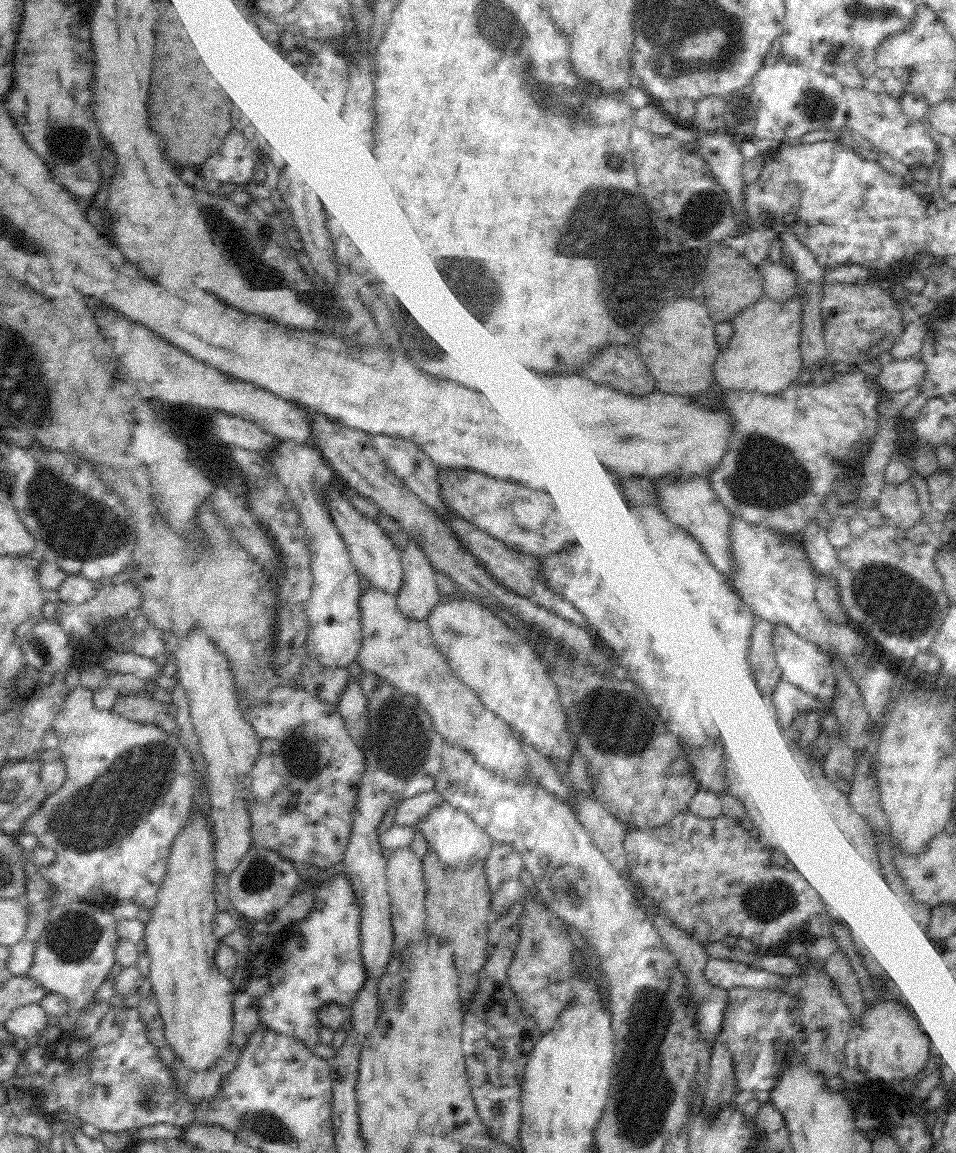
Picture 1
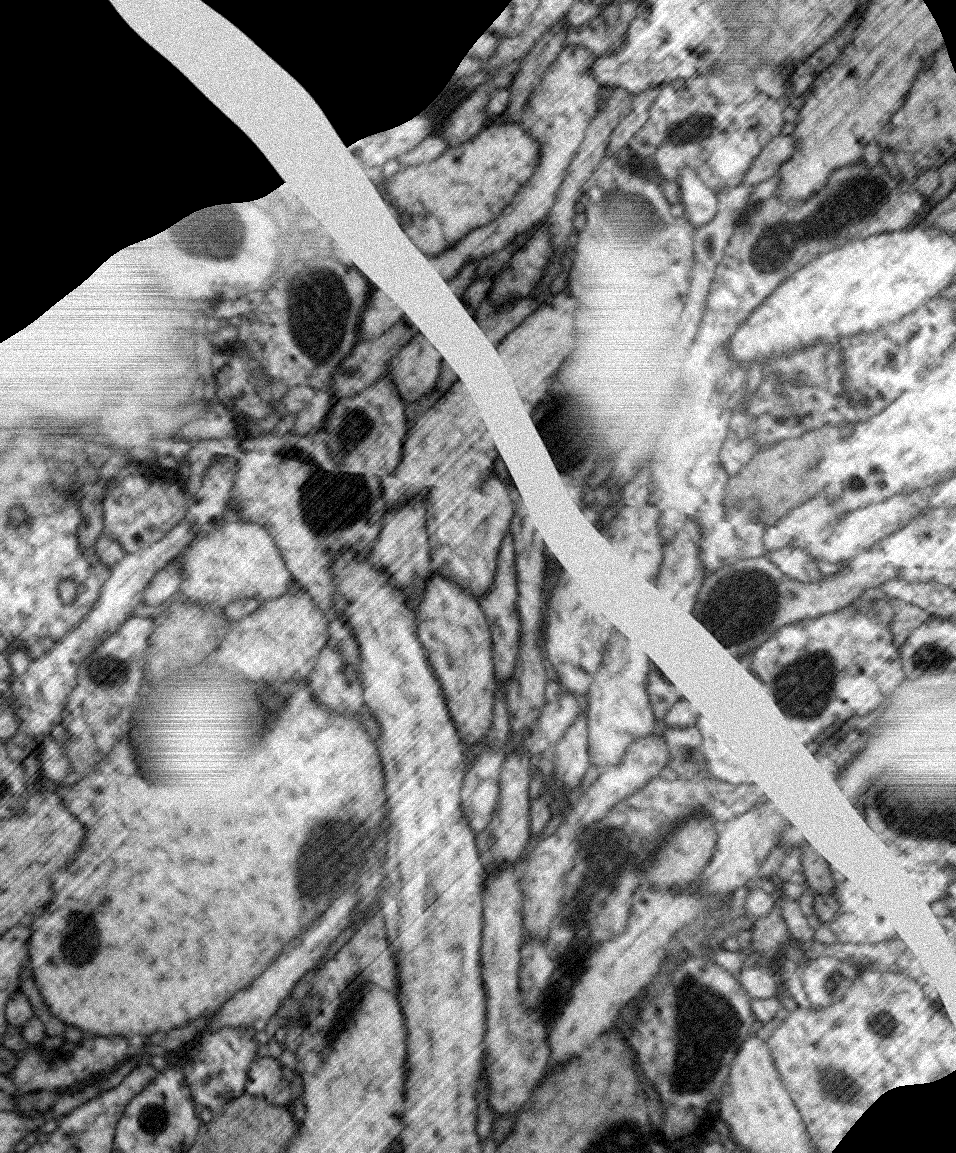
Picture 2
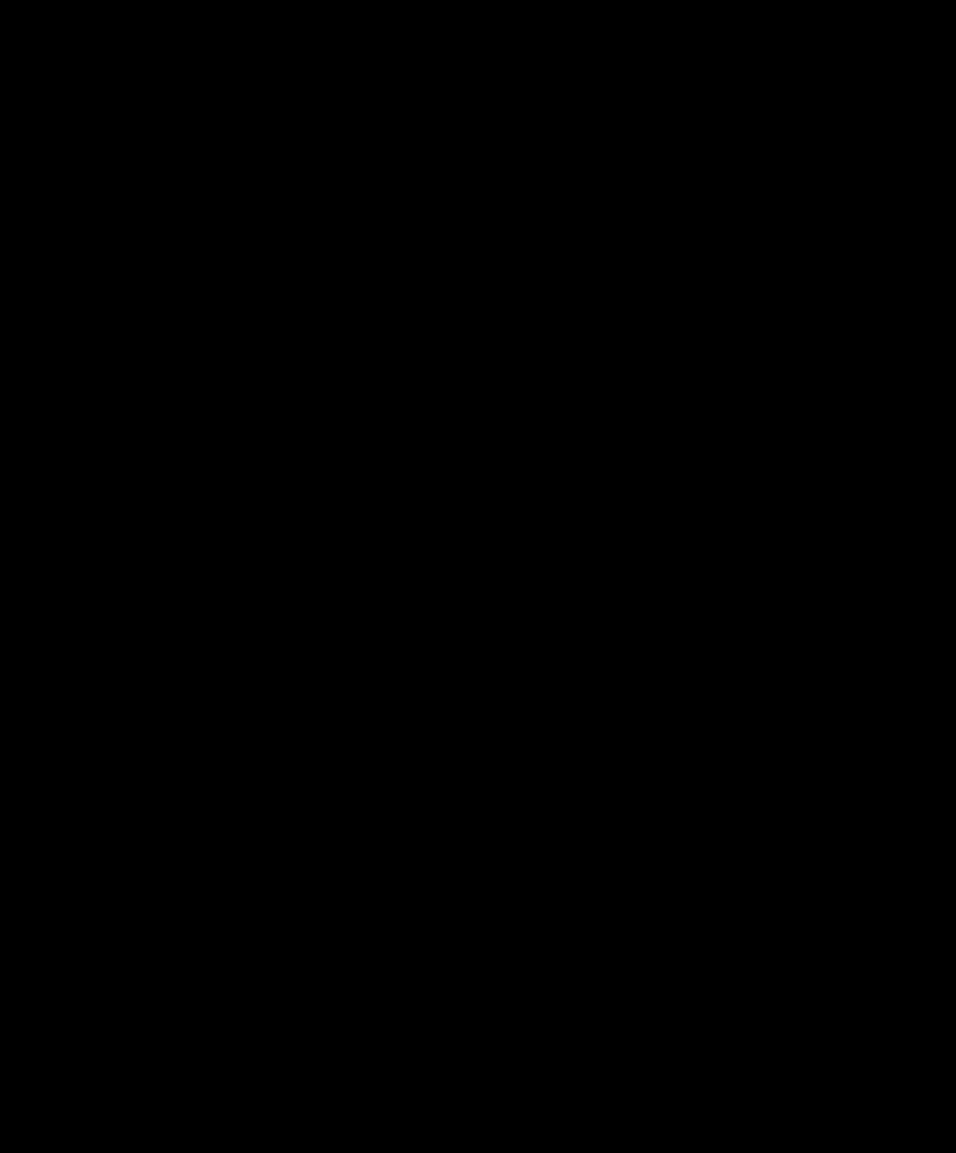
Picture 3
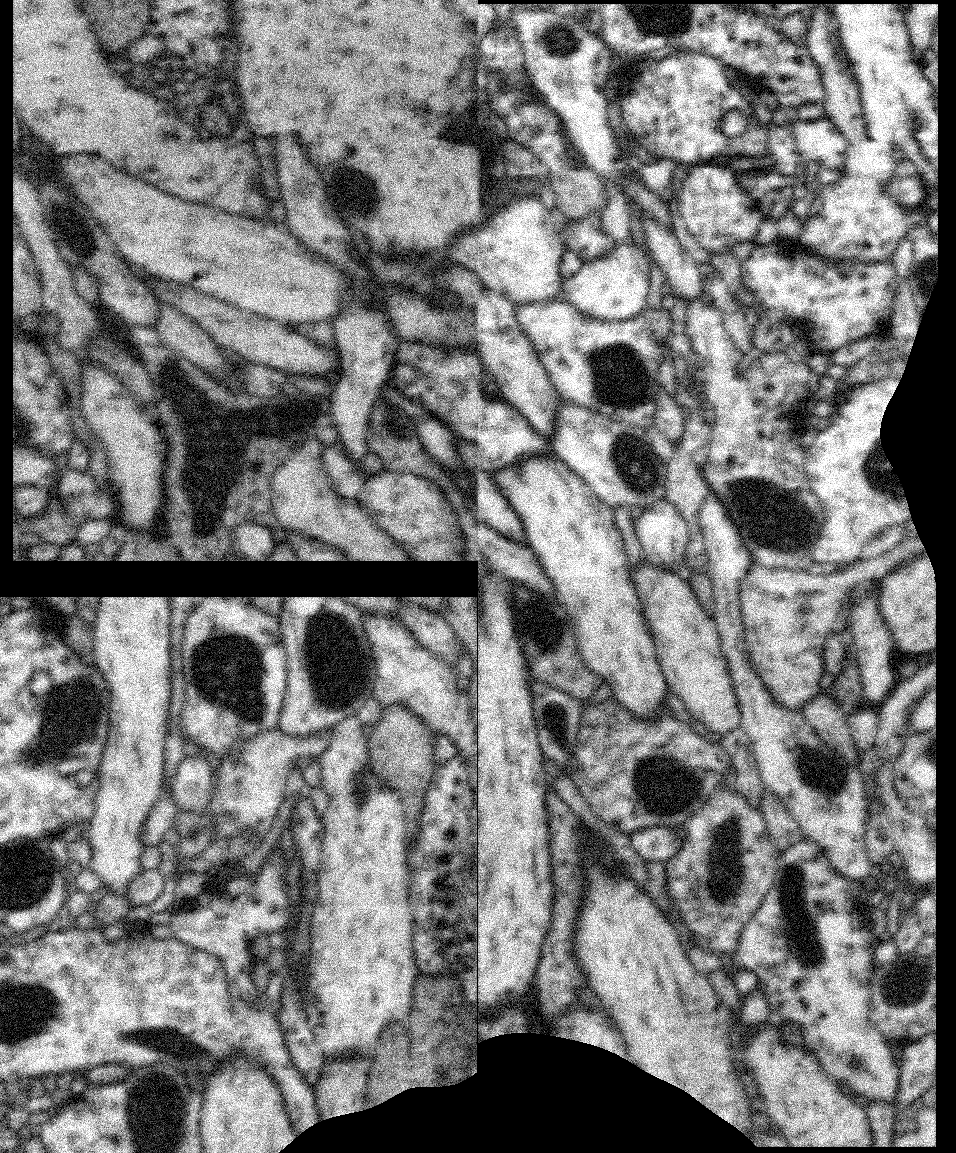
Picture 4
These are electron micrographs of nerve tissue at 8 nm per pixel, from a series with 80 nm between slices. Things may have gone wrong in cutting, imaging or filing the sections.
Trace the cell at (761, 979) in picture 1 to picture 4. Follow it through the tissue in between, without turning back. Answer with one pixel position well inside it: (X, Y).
(657, 843)

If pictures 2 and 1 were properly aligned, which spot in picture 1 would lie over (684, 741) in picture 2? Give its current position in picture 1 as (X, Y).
(324, 678)

